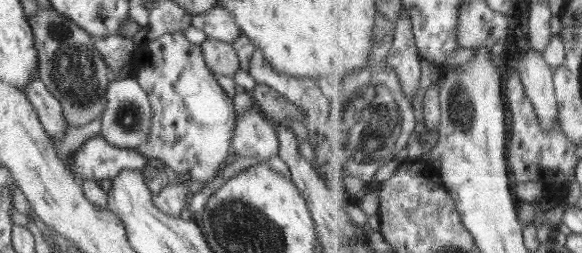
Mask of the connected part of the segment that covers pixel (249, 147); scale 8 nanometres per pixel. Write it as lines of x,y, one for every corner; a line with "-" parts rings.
257,106
252,107
243,115
238,115
231,147
237,155
271,159
278,155
279,149
276,128

